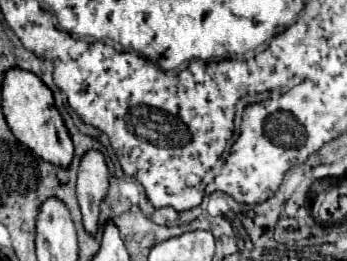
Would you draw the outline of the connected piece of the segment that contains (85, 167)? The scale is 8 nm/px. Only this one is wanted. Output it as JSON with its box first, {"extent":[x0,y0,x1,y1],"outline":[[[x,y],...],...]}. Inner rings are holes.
{"extent":[77,149,107,233],"outline":[[[89,149],[83,153],[77,173],[77,201],[83,213],[83,227],[89,233],[97,231],[97,217],[99,217],[99,203],[107,191],[107,165],[105,157],[99,149]]]}

